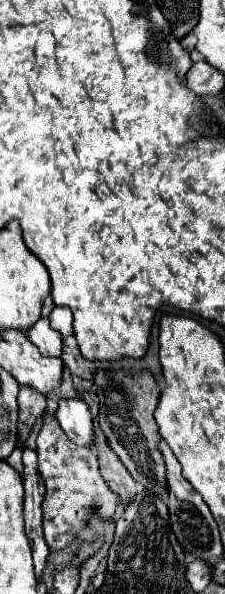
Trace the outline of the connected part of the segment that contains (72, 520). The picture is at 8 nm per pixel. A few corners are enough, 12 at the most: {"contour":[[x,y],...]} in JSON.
{"contour":[[50,412],[36,438],[44,538],[62,550],[116,494]]}

